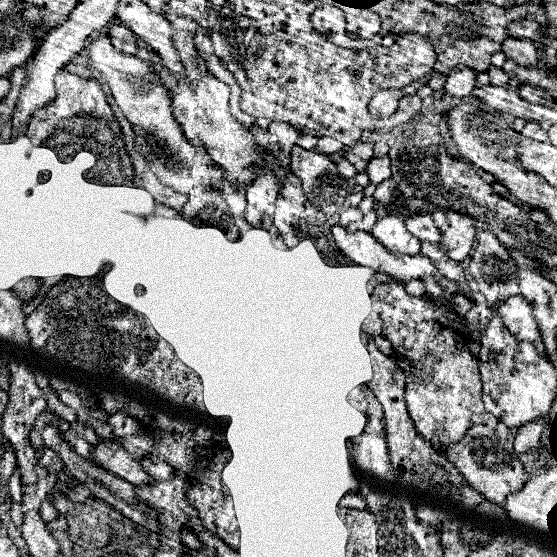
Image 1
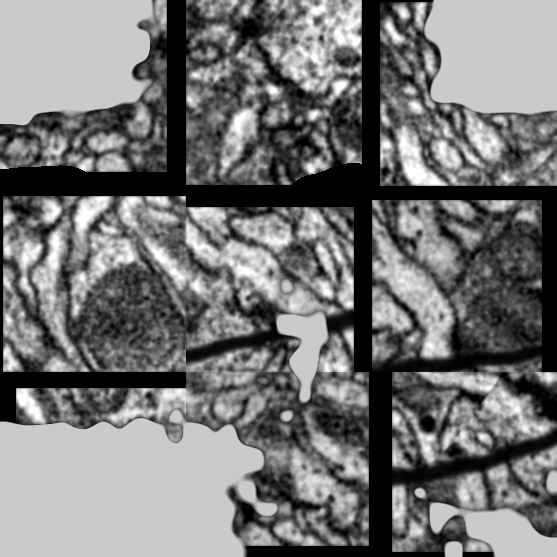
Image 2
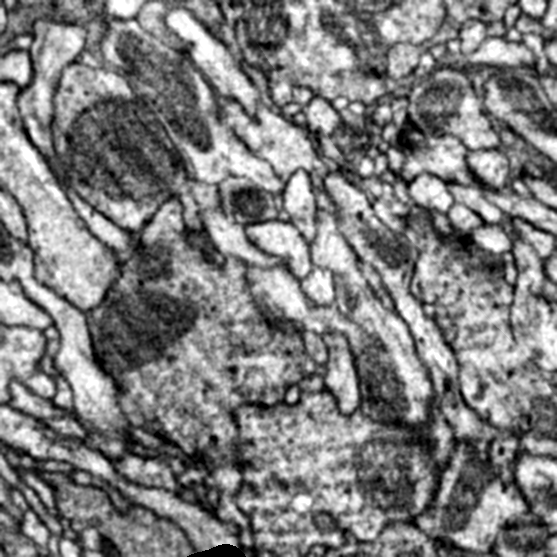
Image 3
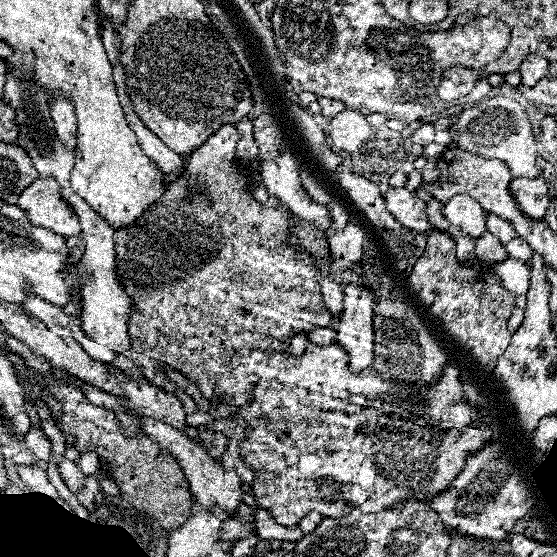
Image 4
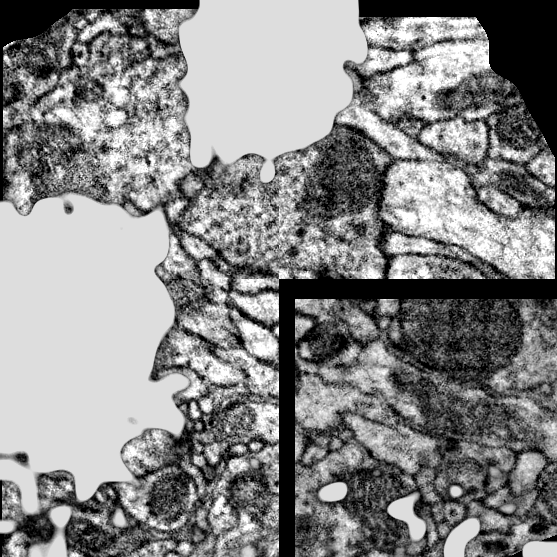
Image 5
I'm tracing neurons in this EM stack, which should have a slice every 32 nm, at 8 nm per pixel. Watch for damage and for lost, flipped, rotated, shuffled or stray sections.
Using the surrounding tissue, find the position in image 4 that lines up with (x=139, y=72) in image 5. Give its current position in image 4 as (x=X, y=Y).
(x=278, y=471)

